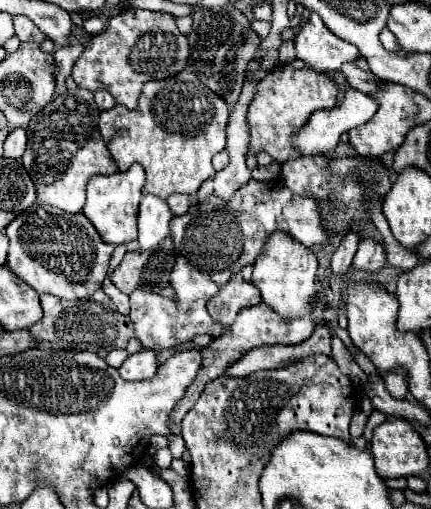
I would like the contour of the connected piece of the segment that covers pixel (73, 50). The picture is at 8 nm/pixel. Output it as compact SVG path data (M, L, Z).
M70 44L68 48L58 48L54 52L54 80L56 80L56 92L54 92L54 98L56 96L62 96L66 92L66 84L64 80L70 76L72 72L72 66L74 62L78 60L80 52L82 52L82 44Z

